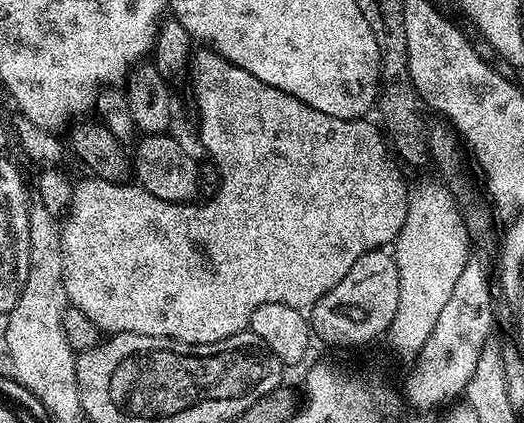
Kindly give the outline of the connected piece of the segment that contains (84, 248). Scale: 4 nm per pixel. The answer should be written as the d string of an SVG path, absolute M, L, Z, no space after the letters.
M198 49L194 53L189 66L193 100L199 120L195 130L206 157L218 168L219 190L217 193L203 200L200 206L195 206L196 204L186 202L166 202L153 196L138 184L127 186L128 184L123 182L107 182L103 178L94 176L87 176L84 182L74 183L71 208L65 220L67 223L64 221L61 226L65 292L68 303L81 312L85 312L85 316L89 316L104 335L140 334L141 336L172 338L178 342L187 342L190 346L209 344L217 340L225 340L229 336L248 329L253 312L261 304L280 302L289 304L289 308L306 311L314 307L325 292L341 284L345 272L353 268L353 264L361 255L370 250L390 247L405 224L409 201L407 182L403 179L402 172L399 171L400 163L393 157L376 123L375 127L373 123L367 122L371 120L363 118L325 116L325 112L317 112L317 108L309 108L309 104L297 100L297 96L289 96L257 80L257 76L253 76L243 68L237 68L231 62L224 60L214 49L201 49L203 50Z

